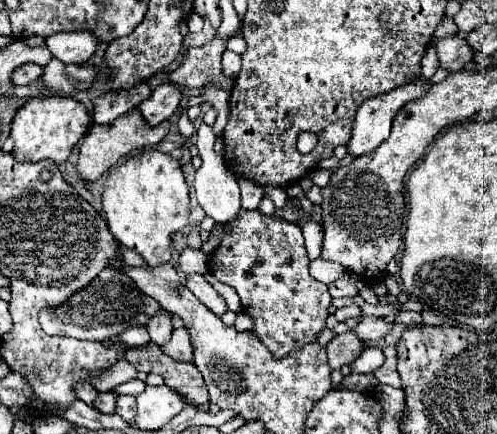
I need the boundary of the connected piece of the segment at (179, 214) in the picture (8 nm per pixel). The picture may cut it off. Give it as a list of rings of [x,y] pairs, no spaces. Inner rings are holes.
[[[144,150],[130,156],[108,174],[102,192],[102,208],[108,230],[120,244],[138,252],[148,266],[168,262],[172,236],[188,224],[190,214],[188,186],[178,160],[158,150]]]

